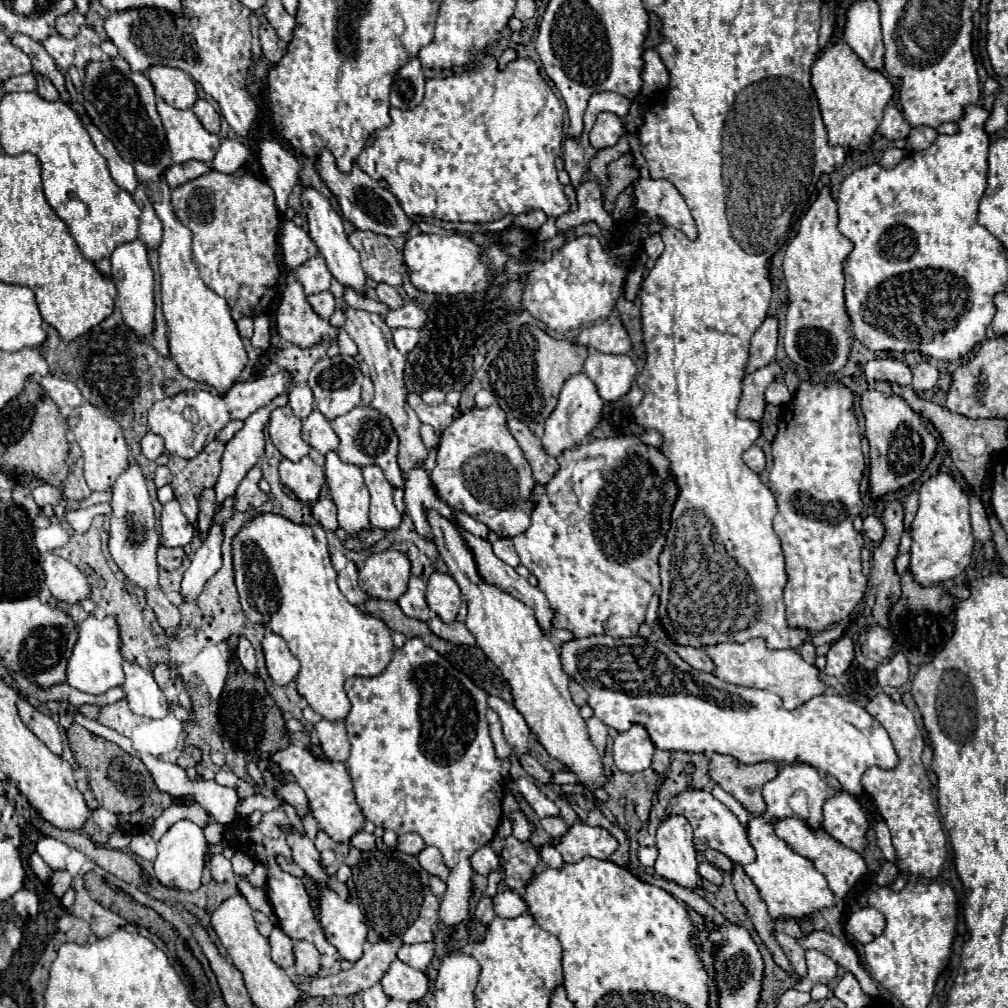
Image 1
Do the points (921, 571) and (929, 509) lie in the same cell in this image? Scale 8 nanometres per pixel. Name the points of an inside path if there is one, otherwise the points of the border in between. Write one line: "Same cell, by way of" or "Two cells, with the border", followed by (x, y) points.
Same cell, by way of (923, 564)

